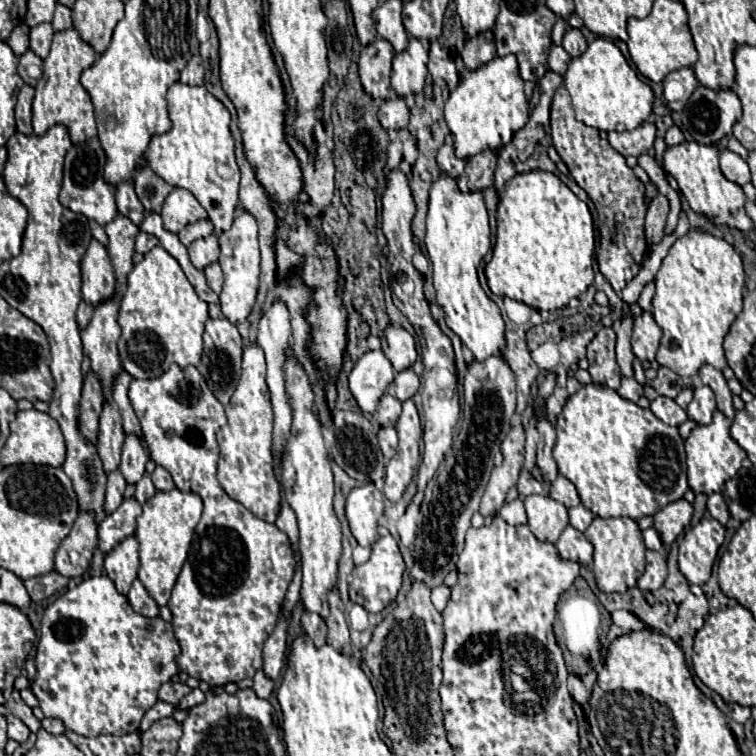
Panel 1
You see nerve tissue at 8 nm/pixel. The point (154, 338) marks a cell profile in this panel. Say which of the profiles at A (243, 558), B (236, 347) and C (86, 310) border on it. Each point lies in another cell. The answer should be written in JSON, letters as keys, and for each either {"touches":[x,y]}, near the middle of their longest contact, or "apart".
{"A":{"touches":[166,371]},"B":{"touches":[203,341]},"C":"apart"}

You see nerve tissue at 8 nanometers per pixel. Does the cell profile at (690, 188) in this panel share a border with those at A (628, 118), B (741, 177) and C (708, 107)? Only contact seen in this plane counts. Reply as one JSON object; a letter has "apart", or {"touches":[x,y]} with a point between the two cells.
{"A":"apart","B":{"touches":[722,172]},"C":{"touches":[701,144]}}

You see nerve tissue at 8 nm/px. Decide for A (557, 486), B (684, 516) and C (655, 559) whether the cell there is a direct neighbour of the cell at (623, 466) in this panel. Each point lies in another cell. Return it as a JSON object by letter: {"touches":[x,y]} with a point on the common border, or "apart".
{"A":{"touches":[572,484]},"B":{"touches":[666,505]},"C":"apart"}

